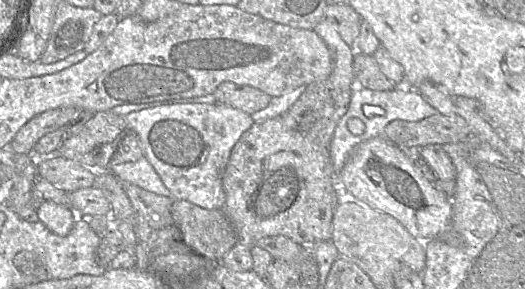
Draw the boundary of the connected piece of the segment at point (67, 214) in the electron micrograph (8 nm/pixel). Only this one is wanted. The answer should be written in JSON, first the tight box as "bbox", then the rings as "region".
{"bbox":[36,200,78,236],"region":[[[44,200],[36,210],[39,220],[53,233],[67,236],[78,218],[77,213],[69,205],[57,204]]]}

